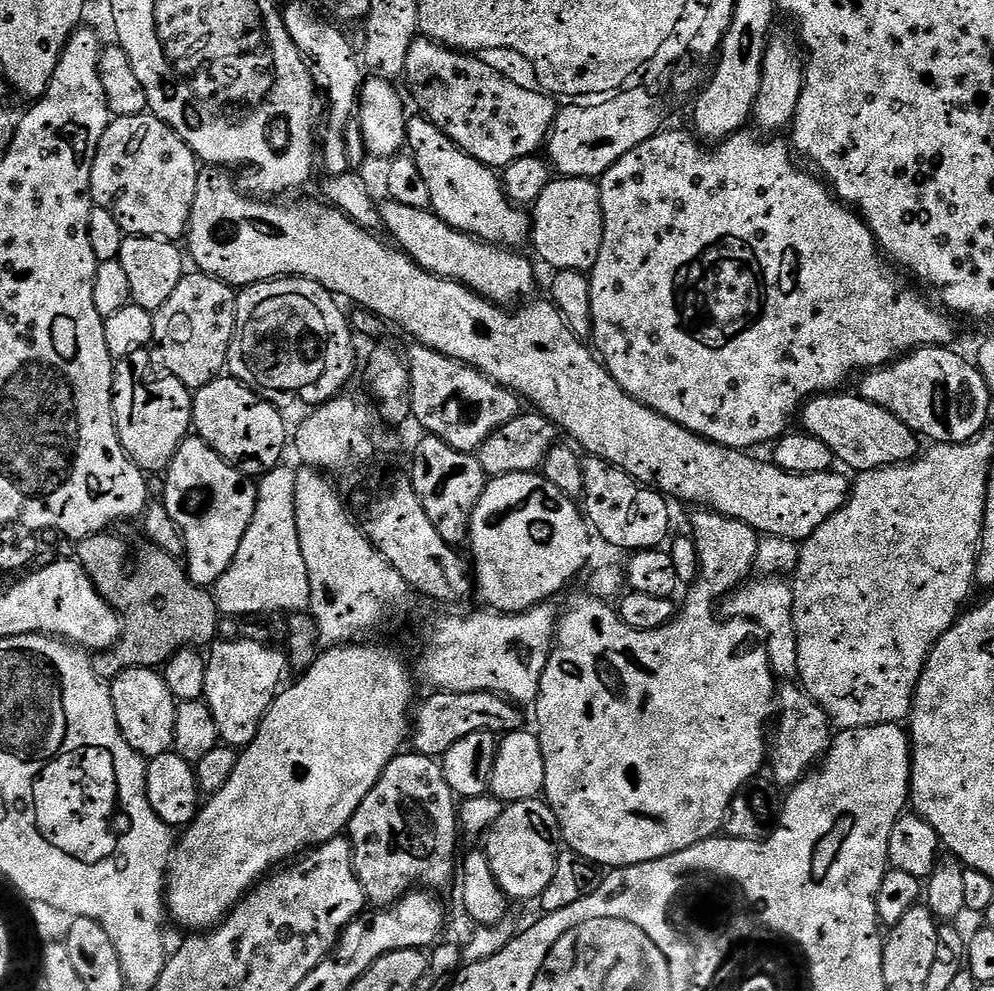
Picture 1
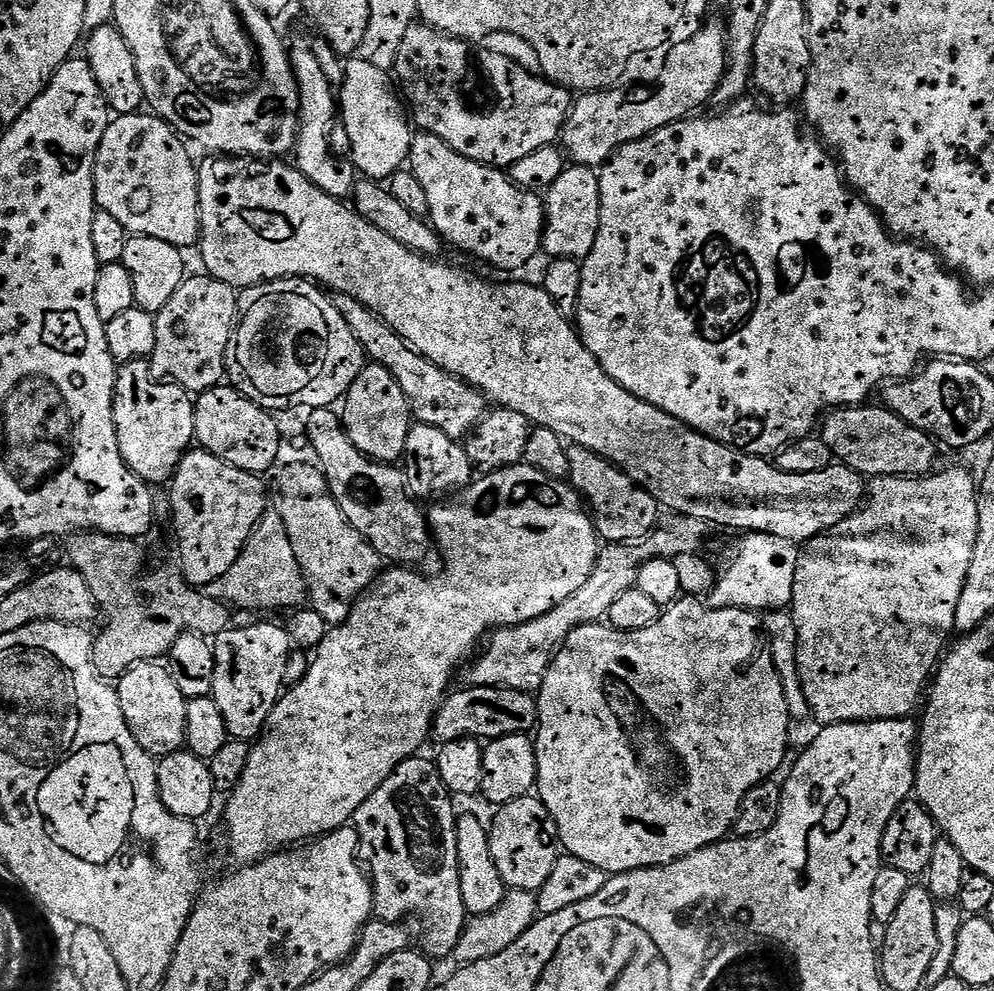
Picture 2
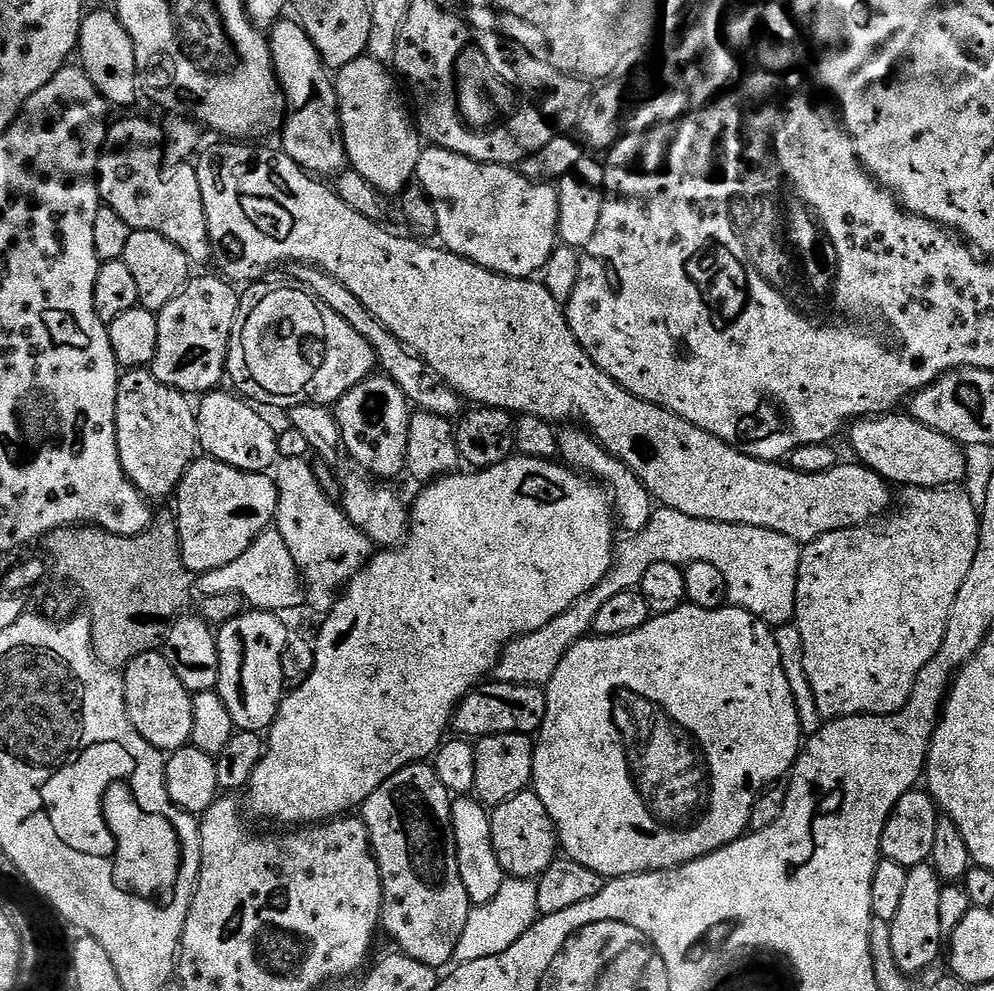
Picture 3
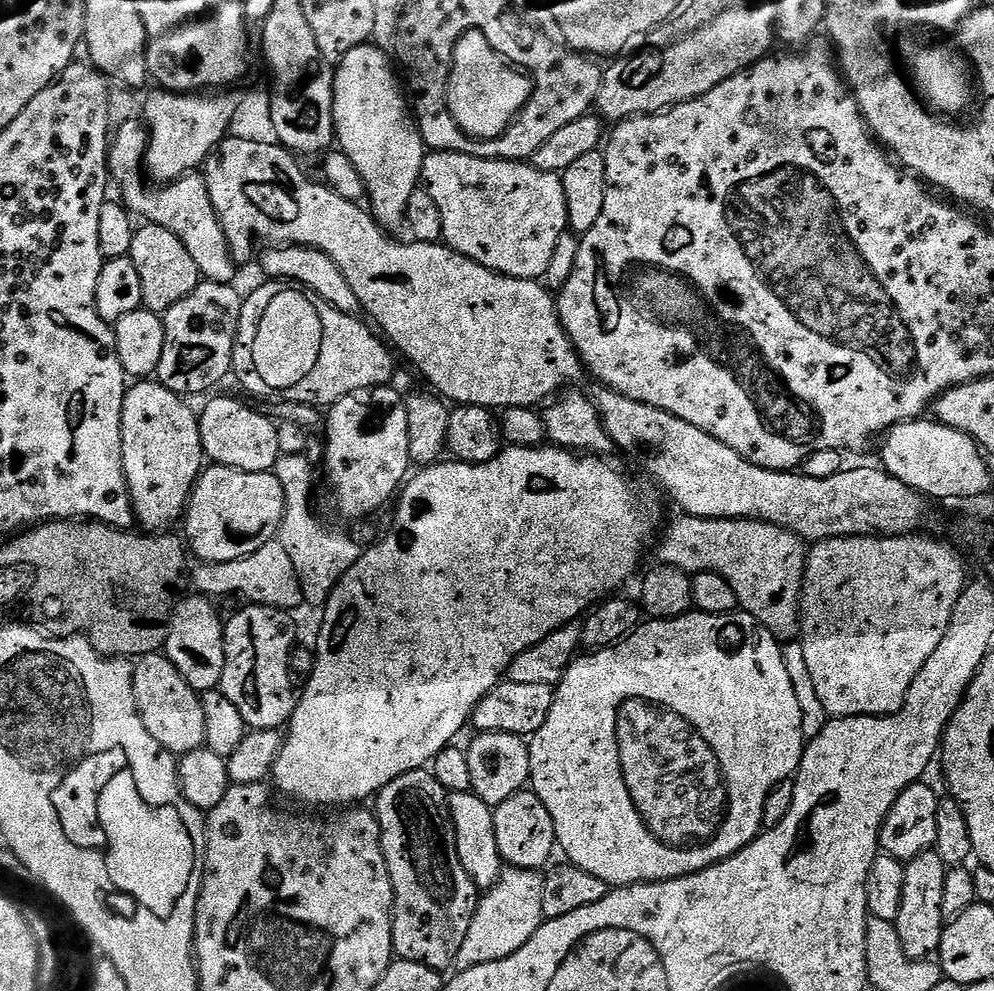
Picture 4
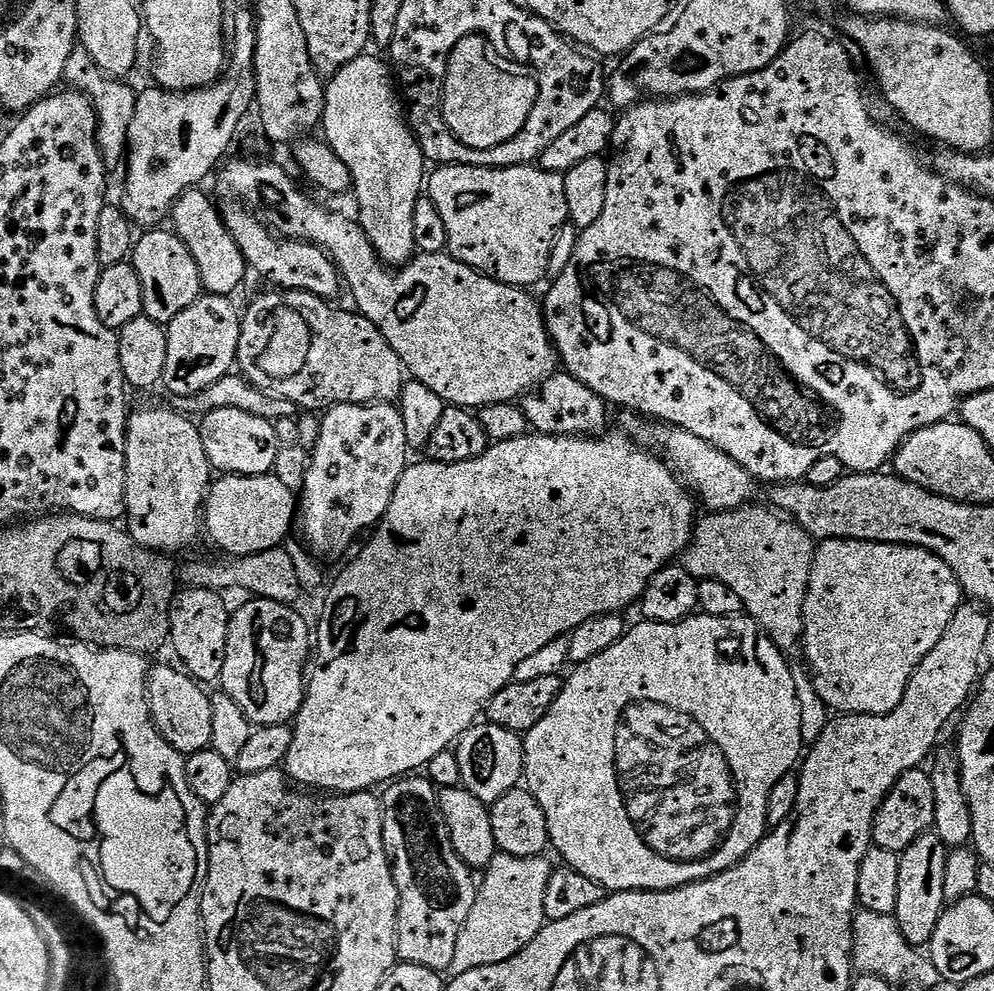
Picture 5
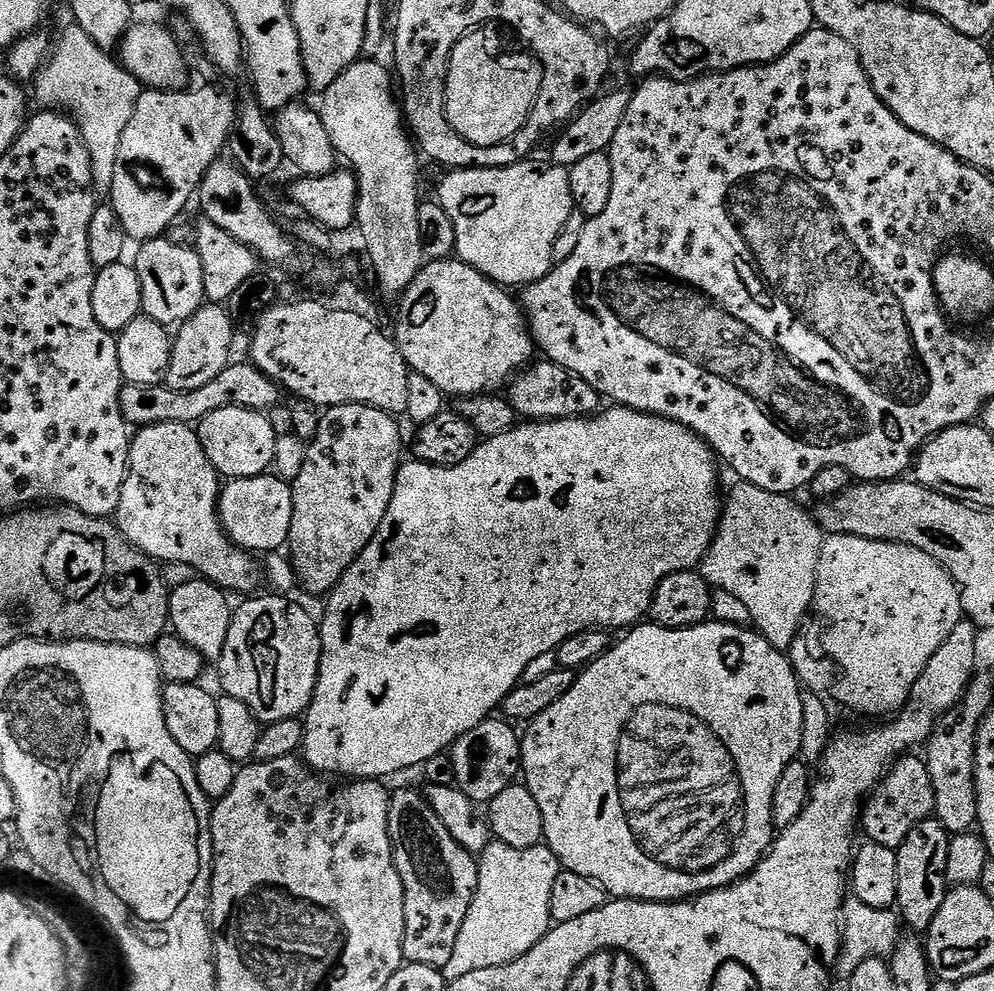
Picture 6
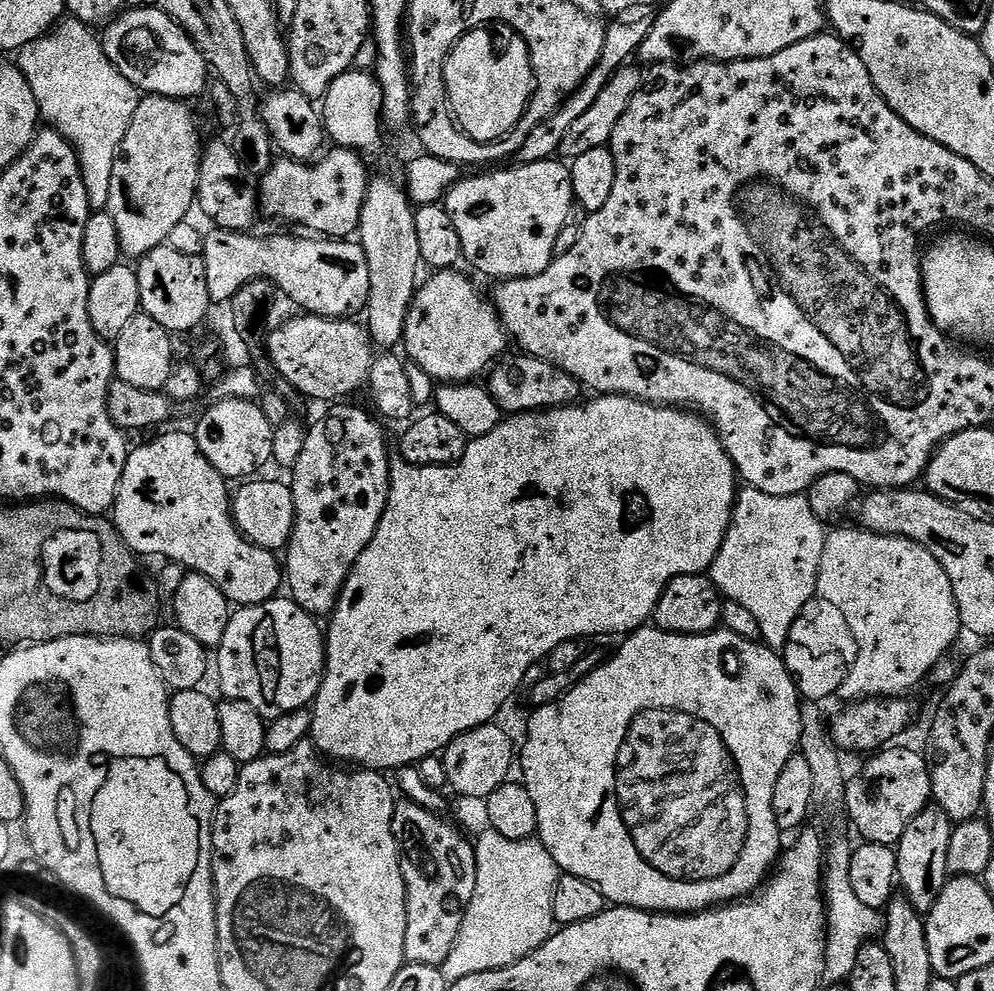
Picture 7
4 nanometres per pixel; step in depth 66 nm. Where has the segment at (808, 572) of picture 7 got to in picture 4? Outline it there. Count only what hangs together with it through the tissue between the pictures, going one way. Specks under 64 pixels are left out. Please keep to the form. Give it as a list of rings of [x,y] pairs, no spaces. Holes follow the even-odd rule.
[[[687,514],[677,515],[677,520],[672,525],[667,525],[666,531],[663,533],[660,544],[659,563],[669,564],[678,570],[689,574],[697,572],[713,572],[714,574],[722,574],[722,578],[726,578],[726,582],[730,582],[730,586],[734,586],[734,594],[738,594],[738,602],[743,611],[749,612],[754,619],[760,621],[762,626],[766,626],[778,638],[792,638],[799,633],[800,630],[800,592],[804,589],[804,567],[808,564],[808,552],[806,551],[805,541],[799,536],[795,536],[793,532],[787,528],[780,528],[777,524],[767,524],[765,520],[711,520],[710,518],[698,518],[697,516],[689,516]]]

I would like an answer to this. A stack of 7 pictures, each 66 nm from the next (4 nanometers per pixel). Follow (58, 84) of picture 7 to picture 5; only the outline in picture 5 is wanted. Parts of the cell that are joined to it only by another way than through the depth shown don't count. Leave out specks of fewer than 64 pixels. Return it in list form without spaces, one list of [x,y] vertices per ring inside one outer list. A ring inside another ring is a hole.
[[[76,46],[66,62],[63,79],[72,83],[69,84],[75,91],[83,92],[92,100],[96,108],[96,138],[100,142],[100,153],[104,156],[104,166],[109,170],[123,165],[126,160],[128,147],[128,131],[130,122],[134,118],[136,109],[137,89],[132,89],[128,82],[120,78],[113,78],[90,58],[90,54],[83,46]]]

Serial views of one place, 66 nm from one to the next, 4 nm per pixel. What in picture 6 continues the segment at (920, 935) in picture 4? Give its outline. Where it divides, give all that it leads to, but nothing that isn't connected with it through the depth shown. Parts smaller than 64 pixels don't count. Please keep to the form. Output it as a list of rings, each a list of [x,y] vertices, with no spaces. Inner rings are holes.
[[[935,818],[923,820],[918,827],[906,834],[906,842],[896,849],[898,858],[898,894],[896,908],[905,925],[913,933],[927,933],[930,922],[938,914],[942,902],[948,897],[950,885],[944,879],[946,874],[946,854],[950,834]]]

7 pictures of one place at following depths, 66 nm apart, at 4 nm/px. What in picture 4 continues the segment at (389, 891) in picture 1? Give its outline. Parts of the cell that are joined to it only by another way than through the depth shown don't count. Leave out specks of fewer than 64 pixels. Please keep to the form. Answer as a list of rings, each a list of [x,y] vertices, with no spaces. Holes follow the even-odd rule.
[[[419,768],[394,778],[394,782],[386,785],[374,800],[376,820],[380,823],[380,845],[384,851],[384,861],[388,867],[390,882],[392,883],[392,951],[399,959],[406,962],[418,962],[418,966],[433,968],[438,973],[443,973],[445,971],[444,968],[449,967],[451,969],[455,965],[458,958],[458,950],[462,950],[462,942],[466,942],[466,930],[470,930],[470,922],[474,918],[478,903],[476,883],[472,881],[470,874],[466,874],[466,870],[462,870],[462,862],[458,862],[456,831],[452,825],[452,815],[448,809],[448,798],[449,793],[436,781],[432,772]]]

